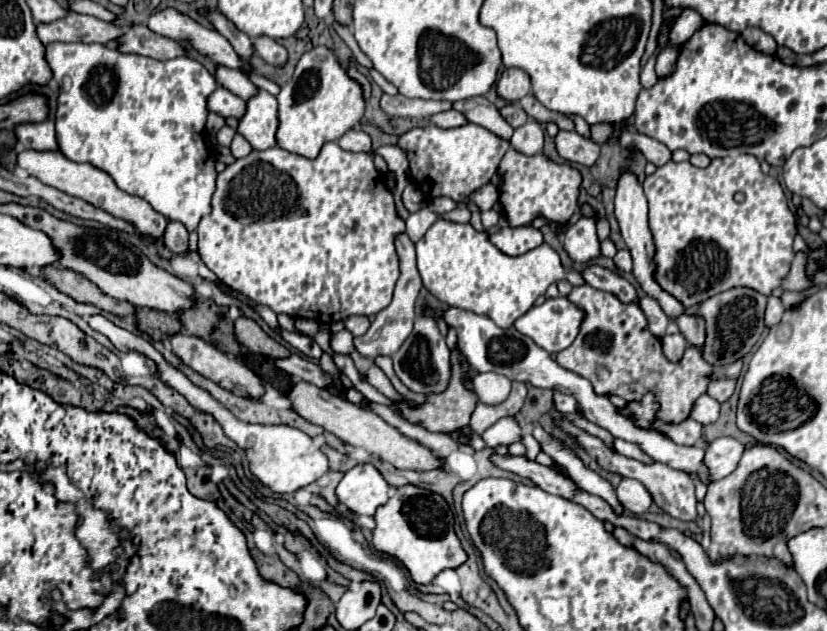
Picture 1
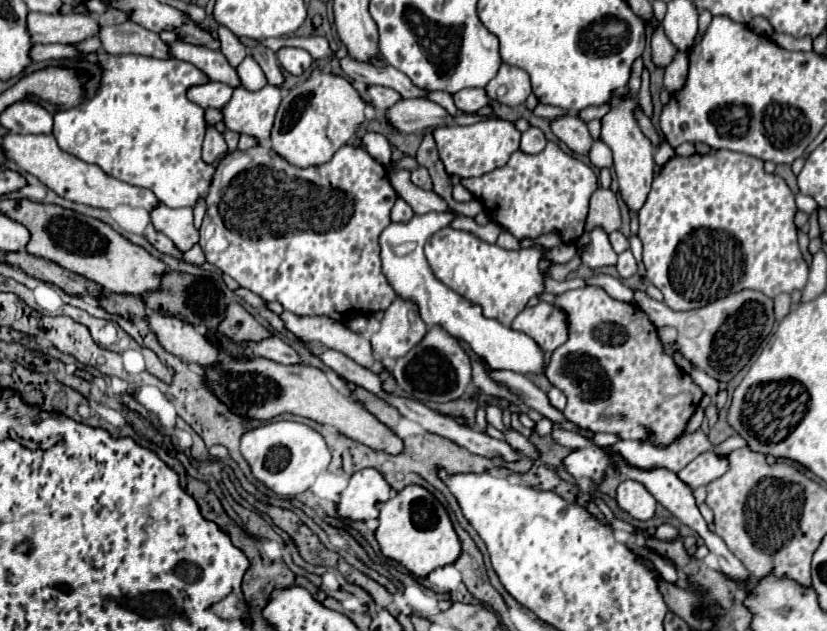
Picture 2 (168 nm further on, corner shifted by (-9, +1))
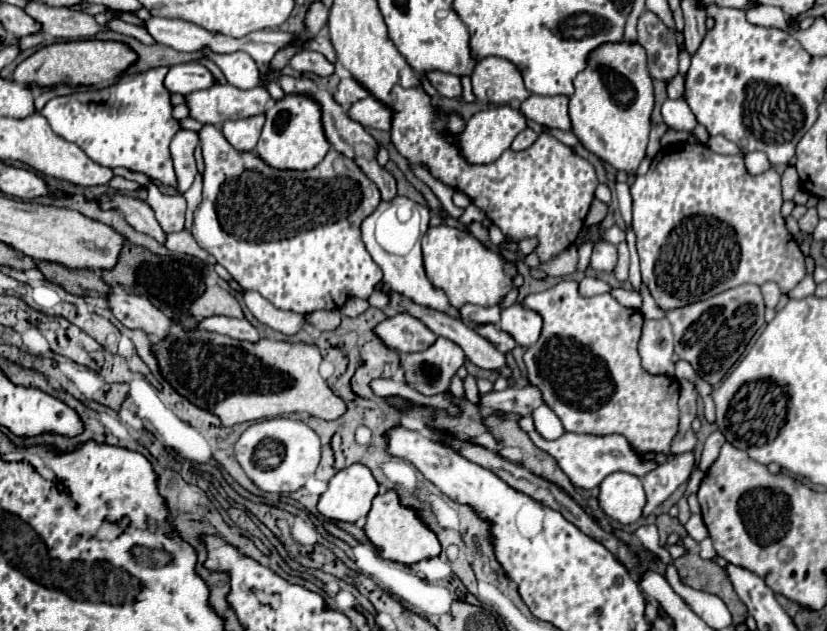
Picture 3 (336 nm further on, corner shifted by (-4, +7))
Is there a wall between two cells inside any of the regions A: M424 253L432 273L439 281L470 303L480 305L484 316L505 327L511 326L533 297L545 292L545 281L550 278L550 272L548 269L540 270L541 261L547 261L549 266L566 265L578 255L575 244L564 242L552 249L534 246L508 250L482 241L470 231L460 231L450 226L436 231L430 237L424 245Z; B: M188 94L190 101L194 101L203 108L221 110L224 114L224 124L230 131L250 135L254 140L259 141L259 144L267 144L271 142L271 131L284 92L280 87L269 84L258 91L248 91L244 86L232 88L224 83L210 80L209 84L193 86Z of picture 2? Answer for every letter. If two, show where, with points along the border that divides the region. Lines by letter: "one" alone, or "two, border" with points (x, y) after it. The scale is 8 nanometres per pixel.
A: one
B: two, border (233, 88), (231, 97), (221, 110)

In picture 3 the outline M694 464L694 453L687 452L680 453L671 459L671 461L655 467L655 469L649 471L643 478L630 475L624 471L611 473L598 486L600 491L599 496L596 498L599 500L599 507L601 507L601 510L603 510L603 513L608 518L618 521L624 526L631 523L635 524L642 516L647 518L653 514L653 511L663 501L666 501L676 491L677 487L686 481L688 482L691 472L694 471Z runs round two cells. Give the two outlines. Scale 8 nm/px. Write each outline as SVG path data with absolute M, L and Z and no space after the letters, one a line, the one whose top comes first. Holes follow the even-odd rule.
M692 452L680 453L675 458L649 471L641 478L645 490L646 503L642 516L649 517L672 495L677 487L688 482L691 472L694 471L695 456Z
M617 471L607 475L598 489L599 507L608 518L625 526L642 517L646 495L640 477Z

